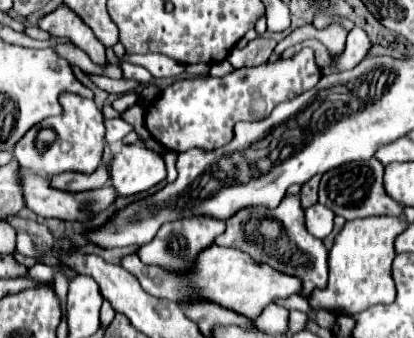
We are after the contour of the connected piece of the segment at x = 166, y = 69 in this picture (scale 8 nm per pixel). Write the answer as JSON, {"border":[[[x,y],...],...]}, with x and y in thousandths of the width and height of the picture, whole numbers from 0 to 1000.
{"border":[[[309,160],[309,166],[300,166],[300,178],[357,201],[357,213],[372,231],[406,231],[406,225],[425,231],[425,225],[444,219],[444,189],[435,189],[406,166],[391,166],[391,160],[348,160],[348,166],[314,166]]]}

